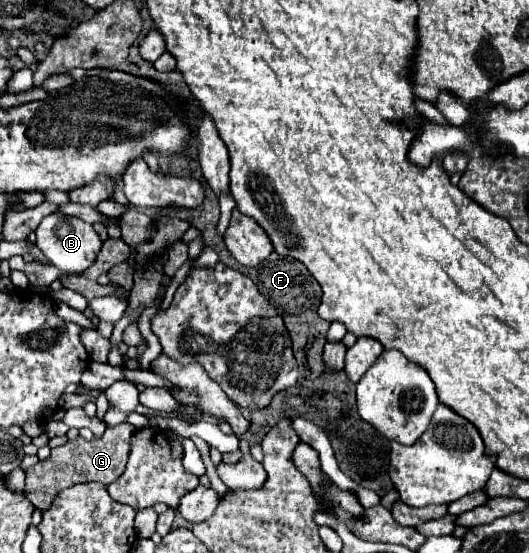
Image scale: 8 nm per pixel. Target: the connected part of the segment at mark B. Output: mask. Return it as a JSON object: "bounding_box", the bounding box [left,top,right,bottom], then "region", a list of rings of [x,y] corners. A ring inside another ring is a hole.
{"bounding_box":[35,214,101,272],"region":[[[51,214],[51,216],[45,216],[39,224],[39,228],[35,230],[37,234],[37,242],[35,246],[49,258],[49,262],[61,270],[69,270],[69,272],[83,272],[87,270],[99,250],[101,250],[101,238],[99,234],[93,230],[91,224],[83,222],[81,218],[75,218],[75,216],[63,216],[63,214]]]}

